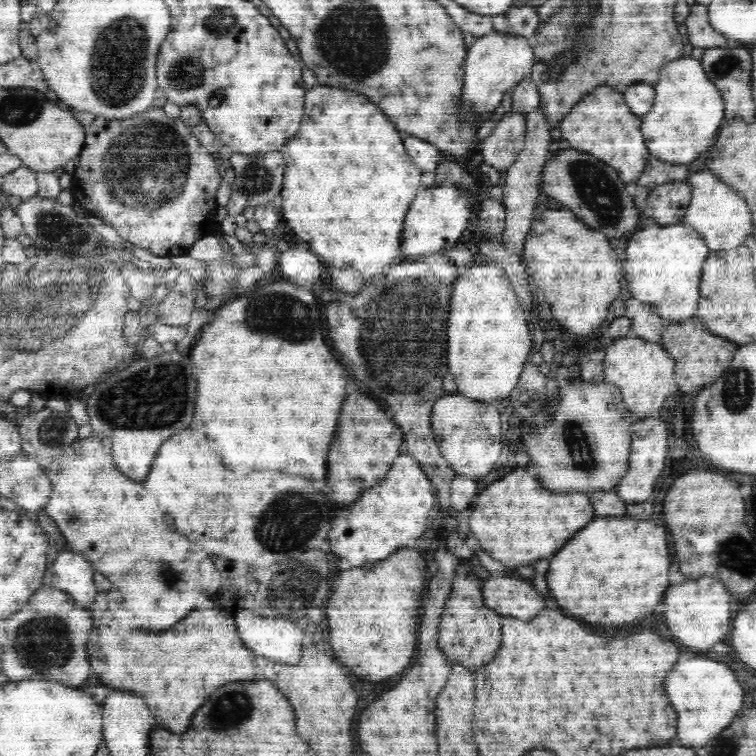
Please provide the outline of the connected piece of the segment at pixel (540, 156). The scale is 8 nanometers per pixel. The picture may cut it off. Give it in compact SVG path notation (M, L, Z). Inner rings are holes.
M540 106L533 112L527 114L527 129L525 130L525 144L520 154L516 157L514 164L509 166L506 171L505 185L503 186L503 206L506 211L505 218L505 229L501 232L500 241L502 245L502 251L518 256L521 262L523 258L524 242L526 236L528 236L531 230L532 221L536 218L534 216L534 210L536 209L536 202L538 202L538 195L542 192L541 190L541 176L542 169L545 167L545 162L551 156L548 147L551 144L550 128L548 121L545 120L544 110Z

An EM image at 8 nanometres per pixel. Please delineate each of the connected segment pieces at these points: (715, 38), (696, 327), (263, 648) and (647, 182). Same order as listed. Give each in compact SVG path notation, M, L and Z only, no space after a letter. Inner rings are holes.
M700 3L692 5L685 24L690 44L696 48L726 48L732 45L728 38L712 28L707 5Z
M694 316L684 322L667 324L659 343L668 350L675 360L673 380L684 394L698 391L700 386L716 382L717 378L730 366L739 345L720 335L712 334L703 322Z
M248 609L237 613L240 638L256 655L284 664L296 664L301 659L304 638L296 624L280 618L262 618Z
M651 156L644 167L643 173L634 181L642 188L654 190L666 182L676 182L676 180L686 180L689 174L688 164L666 164Z

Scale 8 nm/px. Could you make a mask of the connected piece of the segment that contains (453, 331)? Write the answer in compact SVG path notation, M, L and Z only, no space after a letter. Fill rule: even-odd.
M480 261L470 268L459 272L452 287L452 306L448 320L448 368L456 381L458 393L476 401L492 402L510 394L516 386L520 372L530 354L530 330L524 318L524 310L518 302L518 296L510 285L510 280L504 274L503 268L494 261Z

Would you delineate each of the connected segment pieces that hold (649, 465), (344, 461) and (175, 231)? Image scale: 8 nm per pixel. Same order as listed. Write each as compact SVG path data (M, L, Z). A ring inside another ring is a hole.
M657 416L634 420L631 439L628 470L625 471L624 478L620 479L615 488L616 494L627 504L650 500L650 496L654 494L654 486L664 470L666 455L670 453L668 430Z
M350 394L342 406L340 422L336 428L334 442L328 454L328 484L325 495L340 507L352 504L360 498L362 490L372 488L380 478L390 470L392 462L398 458L402 446L400 427L394 422L386 410L378 406L376 400L366 398L364 394Z
M154 107L128 119L96 117L90 128L85 128L85 148L79 156L78 166L66 180L73 200L88 211L88 216L110 224L123 240L136 249L144 248L154 256L172 258L188 253L194 242L212 235L220 208L216 203L216 189L223 174L212 154L200 144L191 127L181 118L168 118L163 108Z

